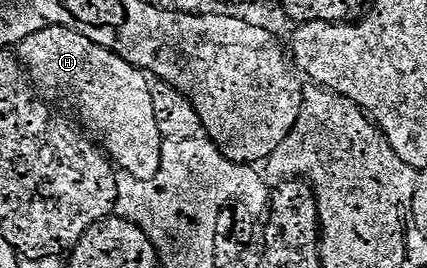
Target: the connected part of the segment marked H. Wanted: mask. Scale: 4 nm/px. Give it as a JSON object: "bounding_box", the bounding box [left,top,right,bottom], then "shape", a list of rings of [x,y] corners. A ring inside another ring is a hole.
{"bounding_box":[18,26,162,180],"shape":[[[47,26],[26,36],[18,47],[18,57],[21,65],[28,62],[49,93],[73,102],[84,116],[84,123],[98,132],[95,140],[105,155],[121,171],[124,169],[127,177],[150,180],[156,175],[162,137],[154,120],[147,73],[70,26]]]}

